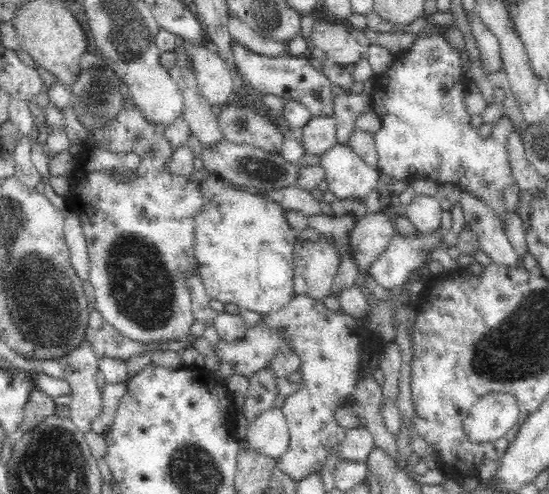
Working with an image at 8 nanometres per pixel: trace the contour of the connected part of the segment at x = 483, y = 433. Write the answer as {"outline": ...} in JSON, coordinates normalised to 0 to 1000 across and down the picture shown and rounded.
{"outline":[[[931,796],[882,798],[843,846],[843,885],[867,901],[889,901],[938,866],[944,838],[942,808]]]}

